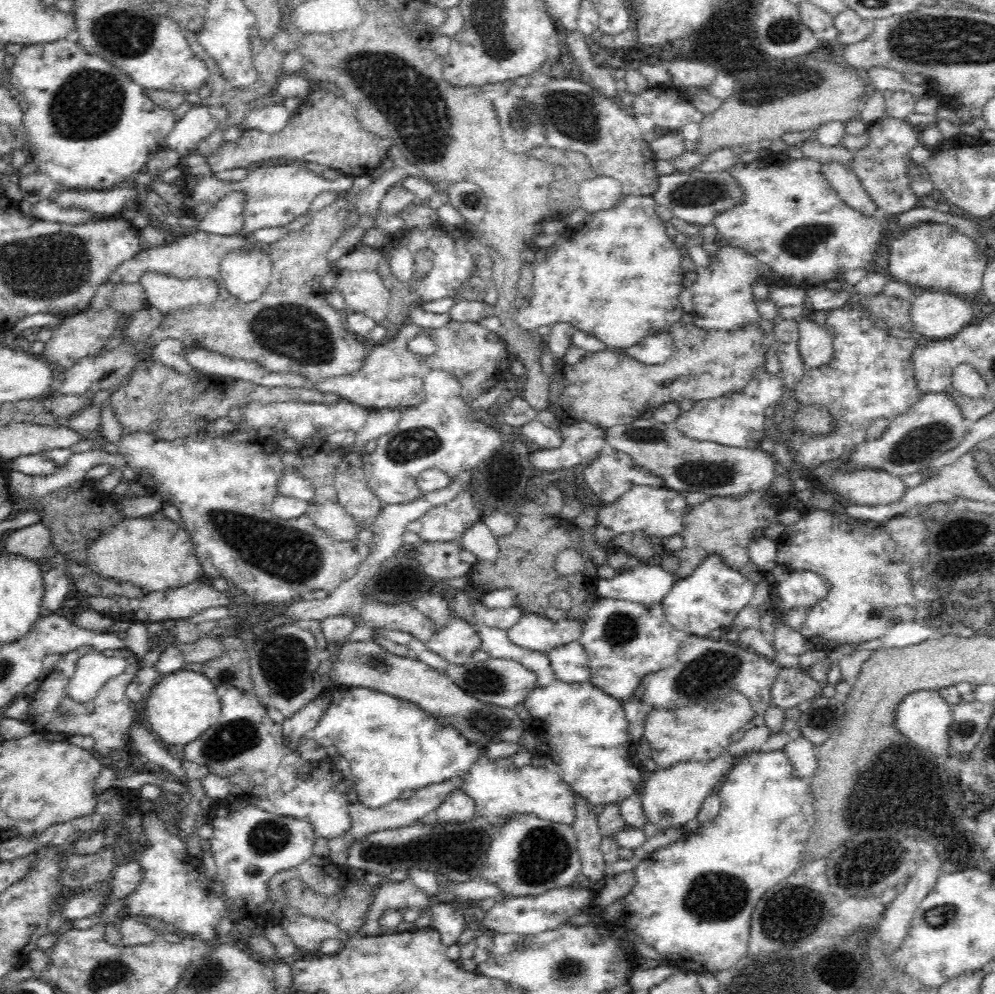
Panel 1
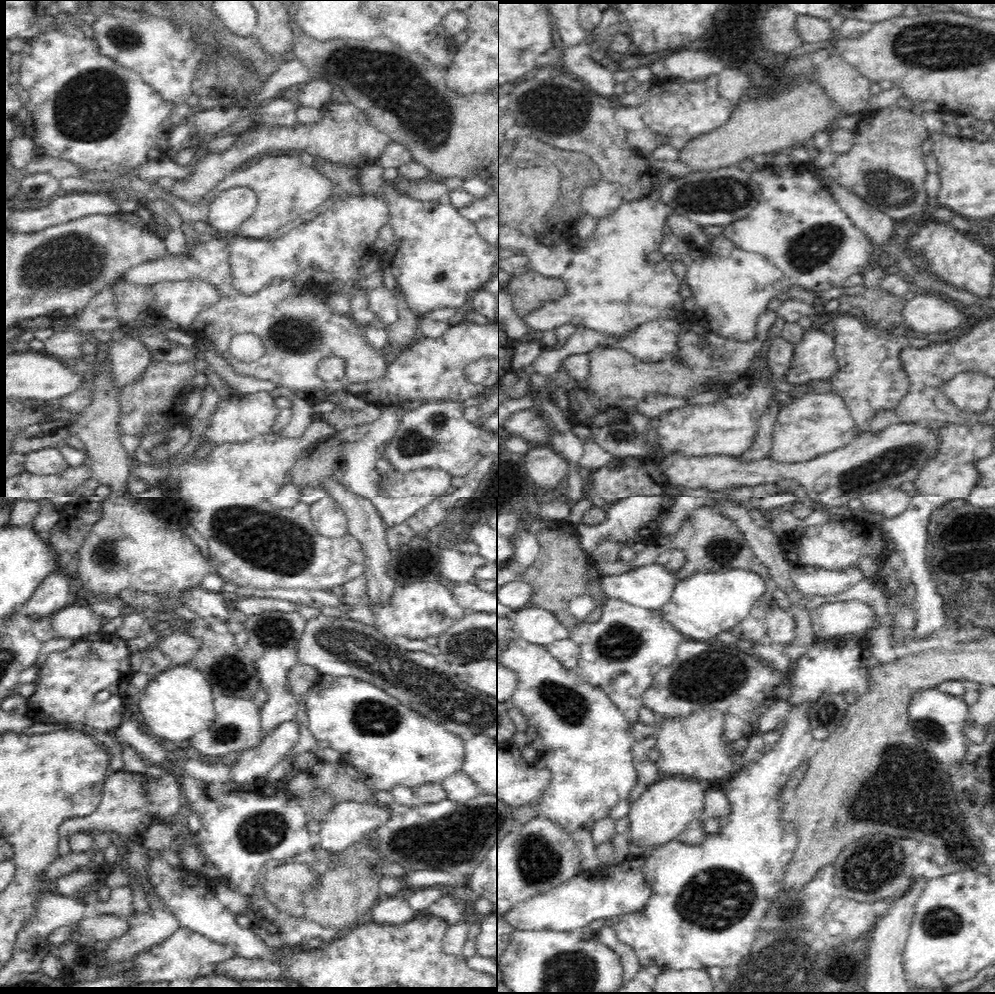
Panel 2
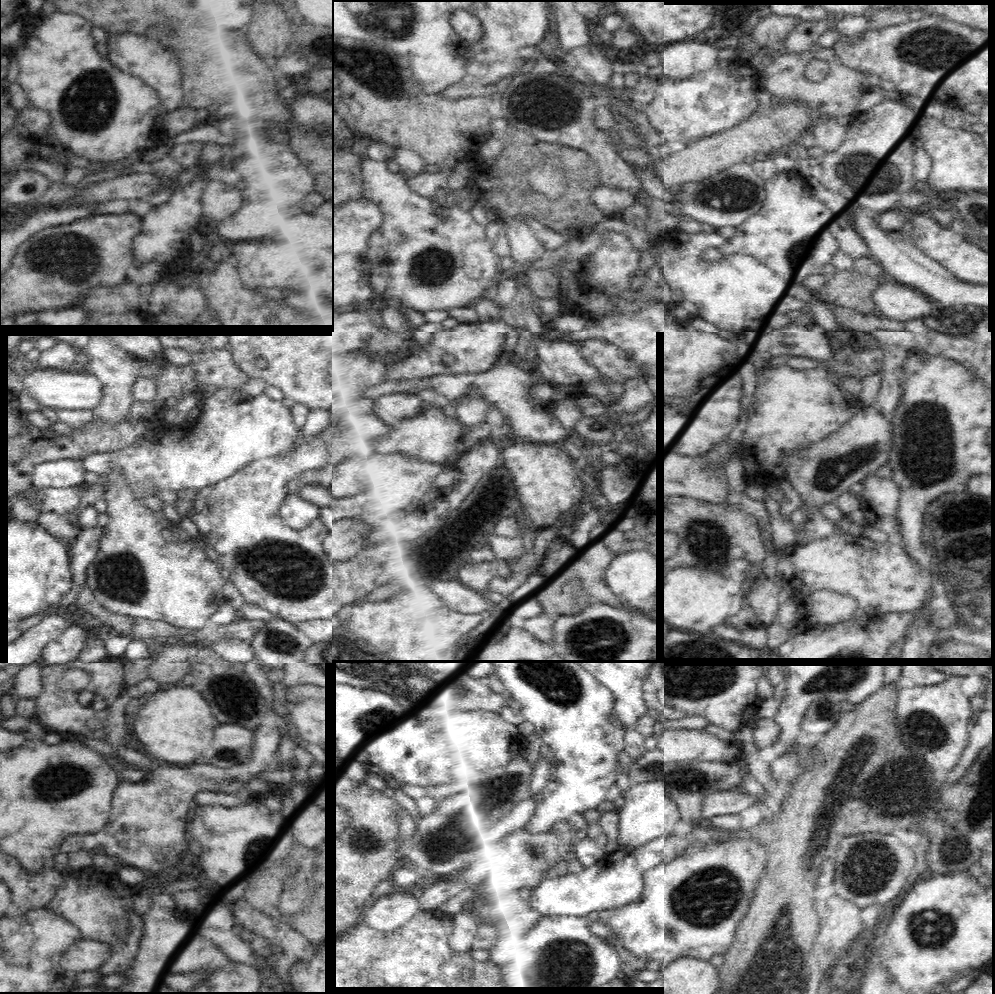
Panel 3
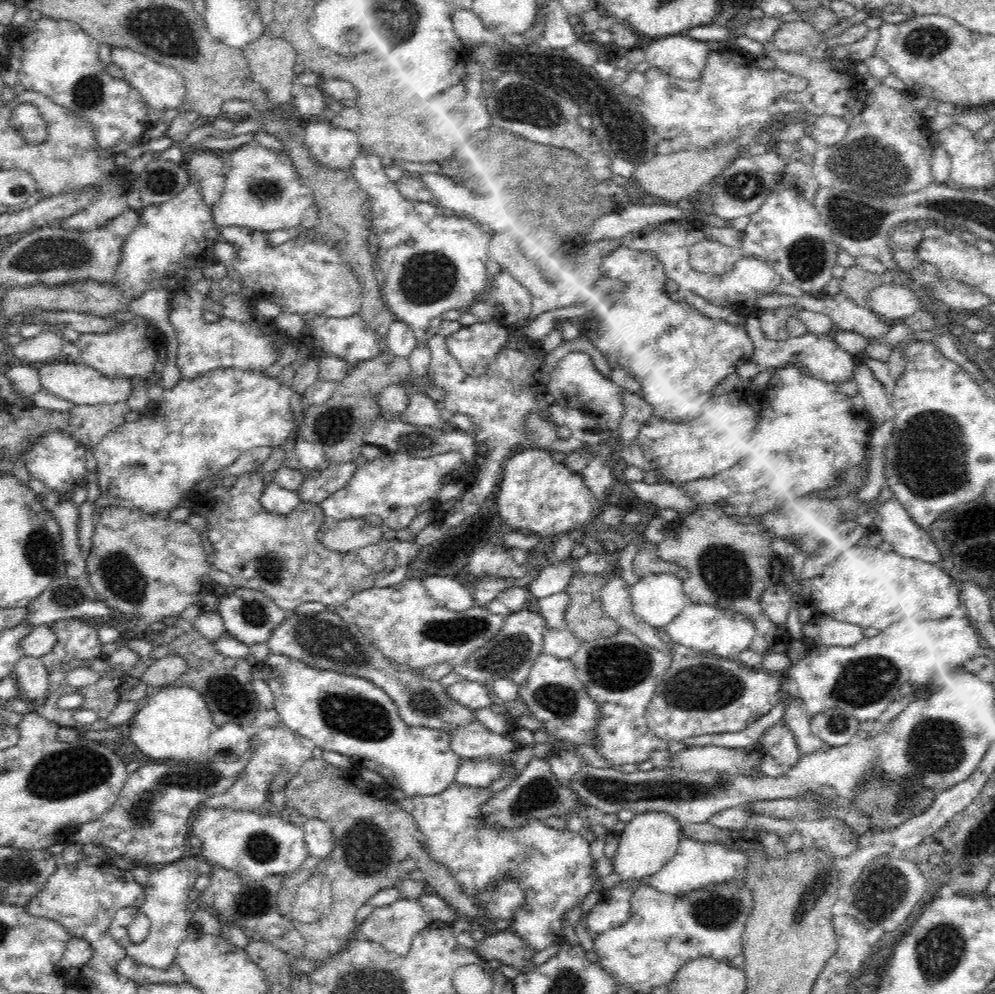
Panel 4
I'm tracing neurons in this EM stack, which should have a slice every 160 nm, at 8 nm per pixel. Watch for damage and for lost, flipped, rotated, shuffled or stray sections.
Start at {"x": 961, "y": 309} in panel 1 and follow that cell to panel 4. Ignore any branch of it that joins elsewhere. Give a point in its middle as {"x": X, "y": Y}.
{"x": 894, "y": 302}

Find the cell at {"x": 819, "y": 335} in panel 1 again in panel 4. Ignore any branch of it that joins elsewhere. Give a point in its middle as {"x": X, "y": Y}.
{"x": 826, "y": 360}

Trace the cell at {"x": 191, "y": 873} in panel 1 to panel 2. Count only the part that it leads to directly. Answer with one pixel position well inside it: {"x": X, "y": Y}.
{"x": 198, "y": 910}

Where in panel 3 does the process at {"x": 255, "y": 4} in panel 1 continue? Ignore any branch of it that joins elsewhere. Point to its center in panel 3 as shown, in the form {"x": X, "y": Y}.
{"x": 269, "y": 33}

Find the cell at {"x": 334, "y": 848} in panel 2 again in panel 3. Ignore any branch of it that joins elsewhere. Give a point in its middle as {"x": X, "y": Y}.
{"x": 311, "y": 826}

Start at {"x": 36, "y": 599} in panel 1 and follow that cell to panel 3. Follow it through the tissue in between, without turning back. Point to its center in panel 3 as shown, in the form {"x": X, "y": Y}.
{"x": 21, "y": 570}

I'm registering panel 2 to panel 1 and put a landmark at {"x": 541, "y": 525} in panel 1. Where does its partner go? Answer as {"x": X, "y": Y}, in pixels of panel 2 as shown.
{"x": 540, "y": 523}

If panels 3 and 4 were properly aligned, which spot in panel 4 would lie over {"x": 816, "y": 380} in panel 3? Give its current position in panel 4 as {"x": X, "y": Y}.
{"x": 826, "y": 393}

